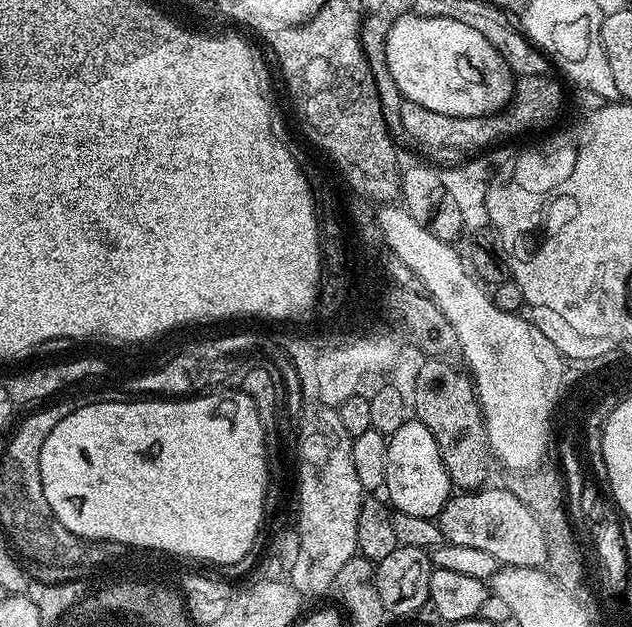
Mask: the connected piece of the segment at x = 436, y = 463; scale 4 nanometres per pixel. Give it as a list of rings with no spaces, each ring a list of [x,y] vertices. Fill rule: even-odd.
[[[409,418],[387,441],[385,462],[386,499],[396,512],[416,518],[435,520],[445,502],[453,495],[453,485],[438,452],[433,434],[416,418]]]

